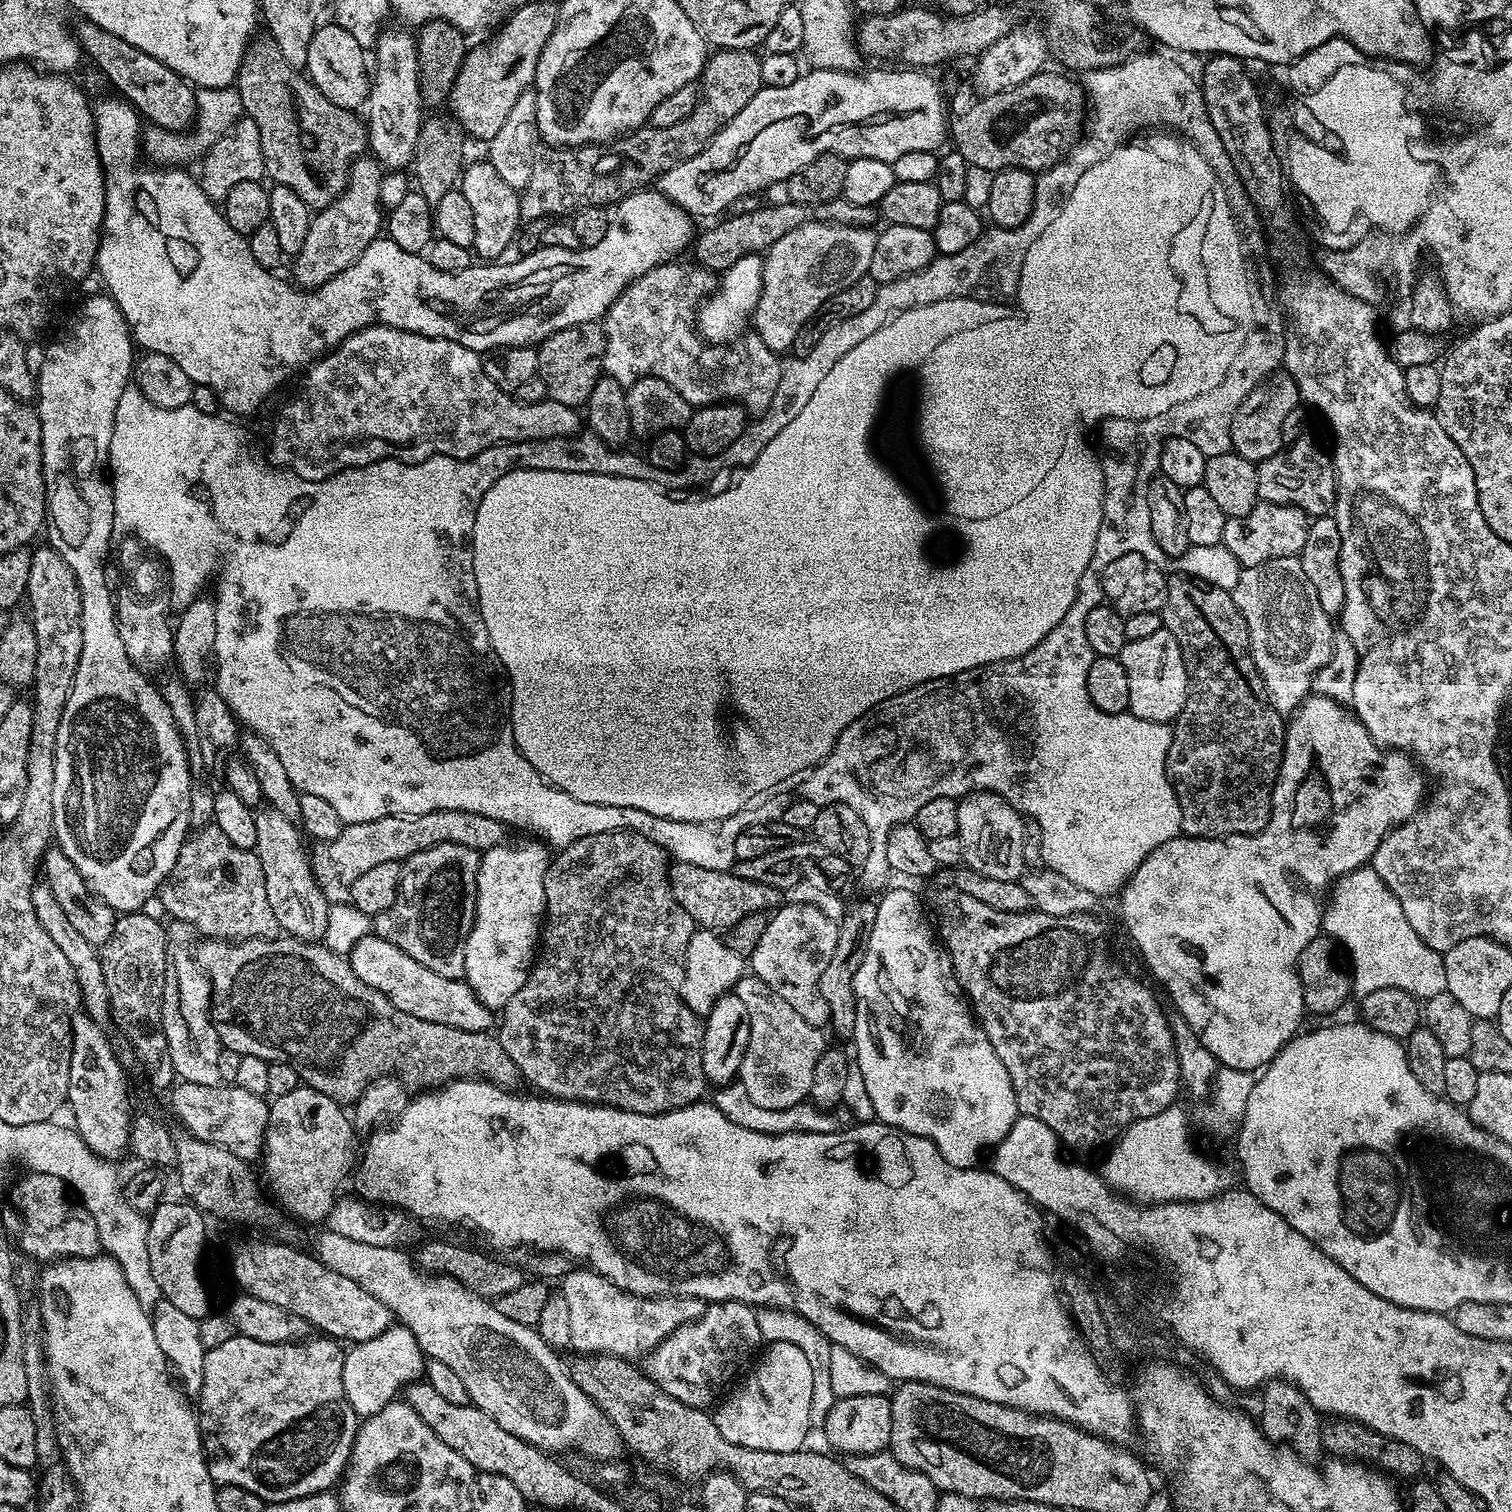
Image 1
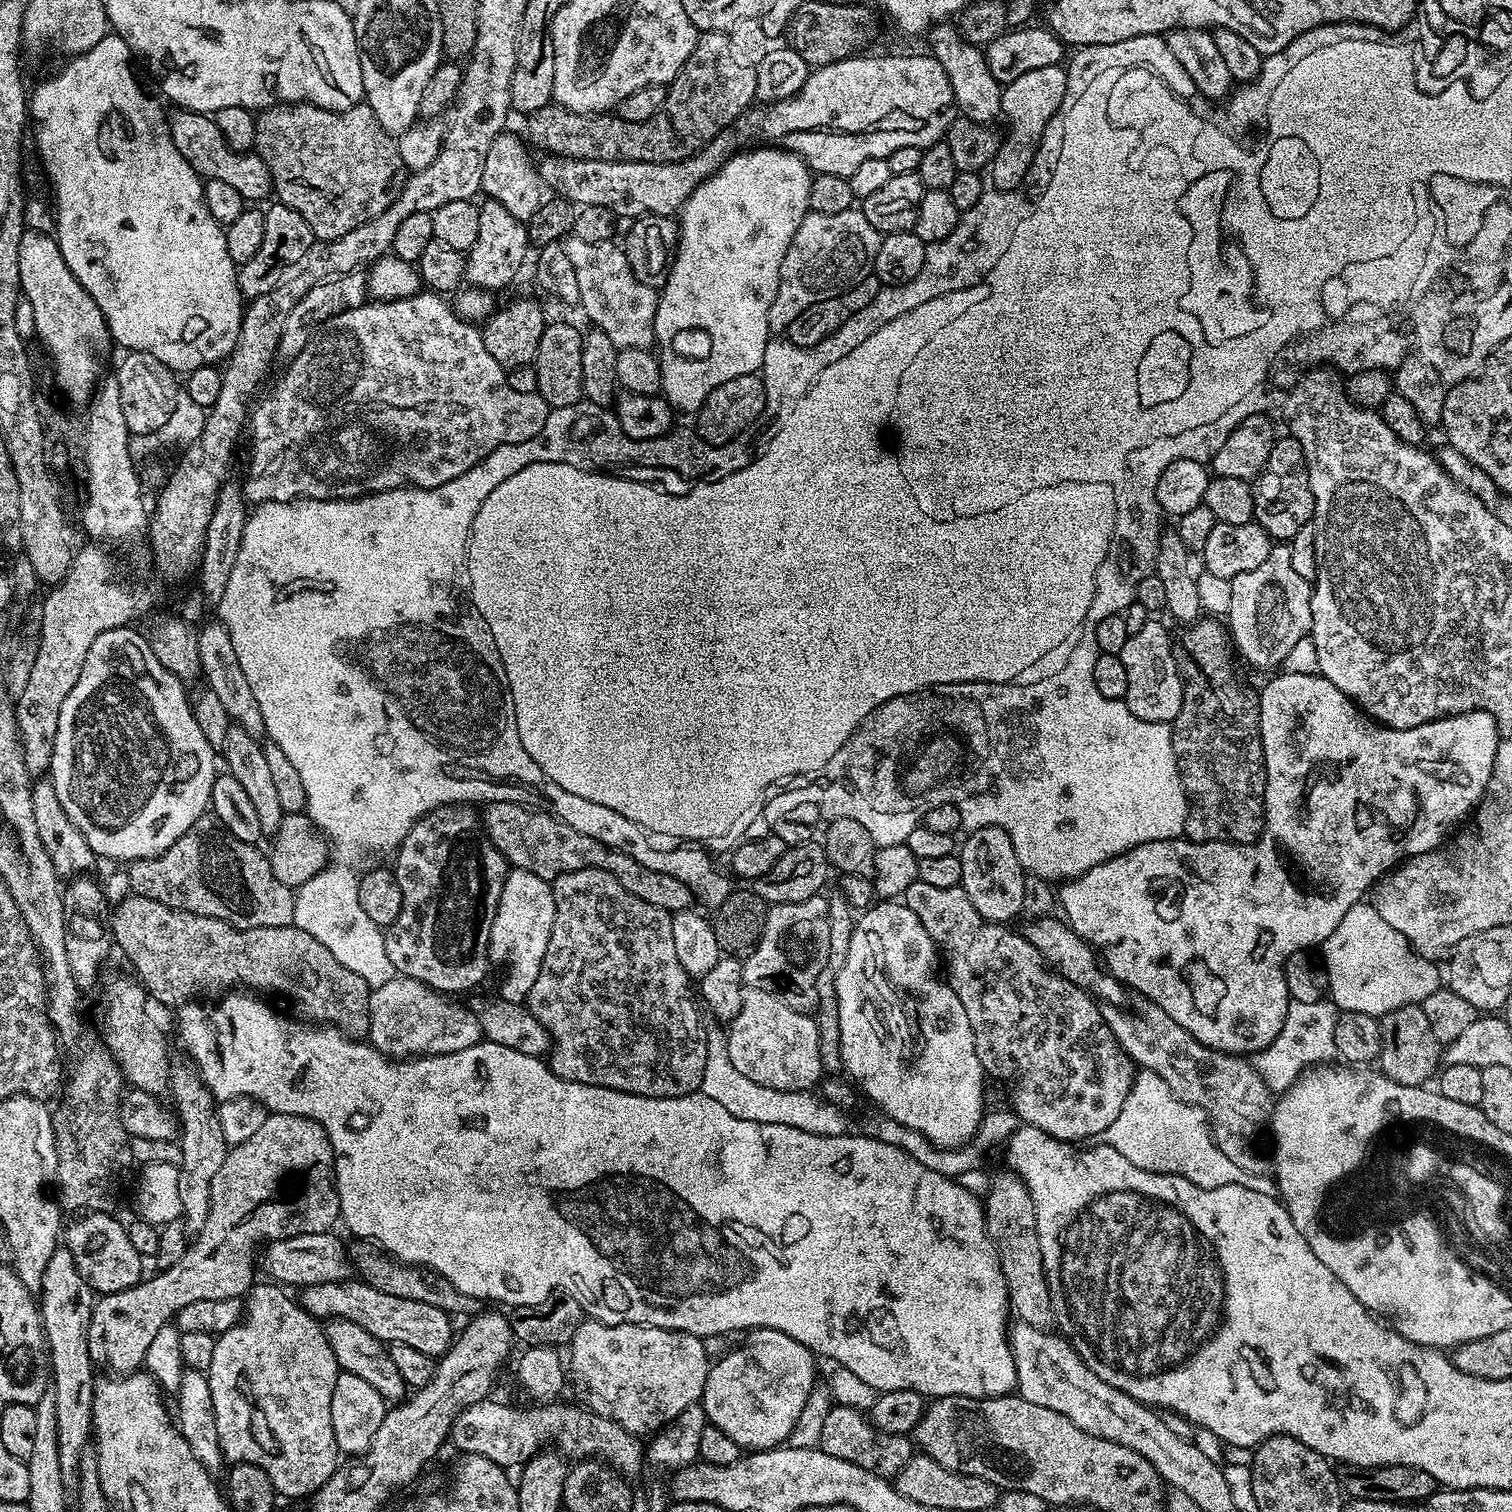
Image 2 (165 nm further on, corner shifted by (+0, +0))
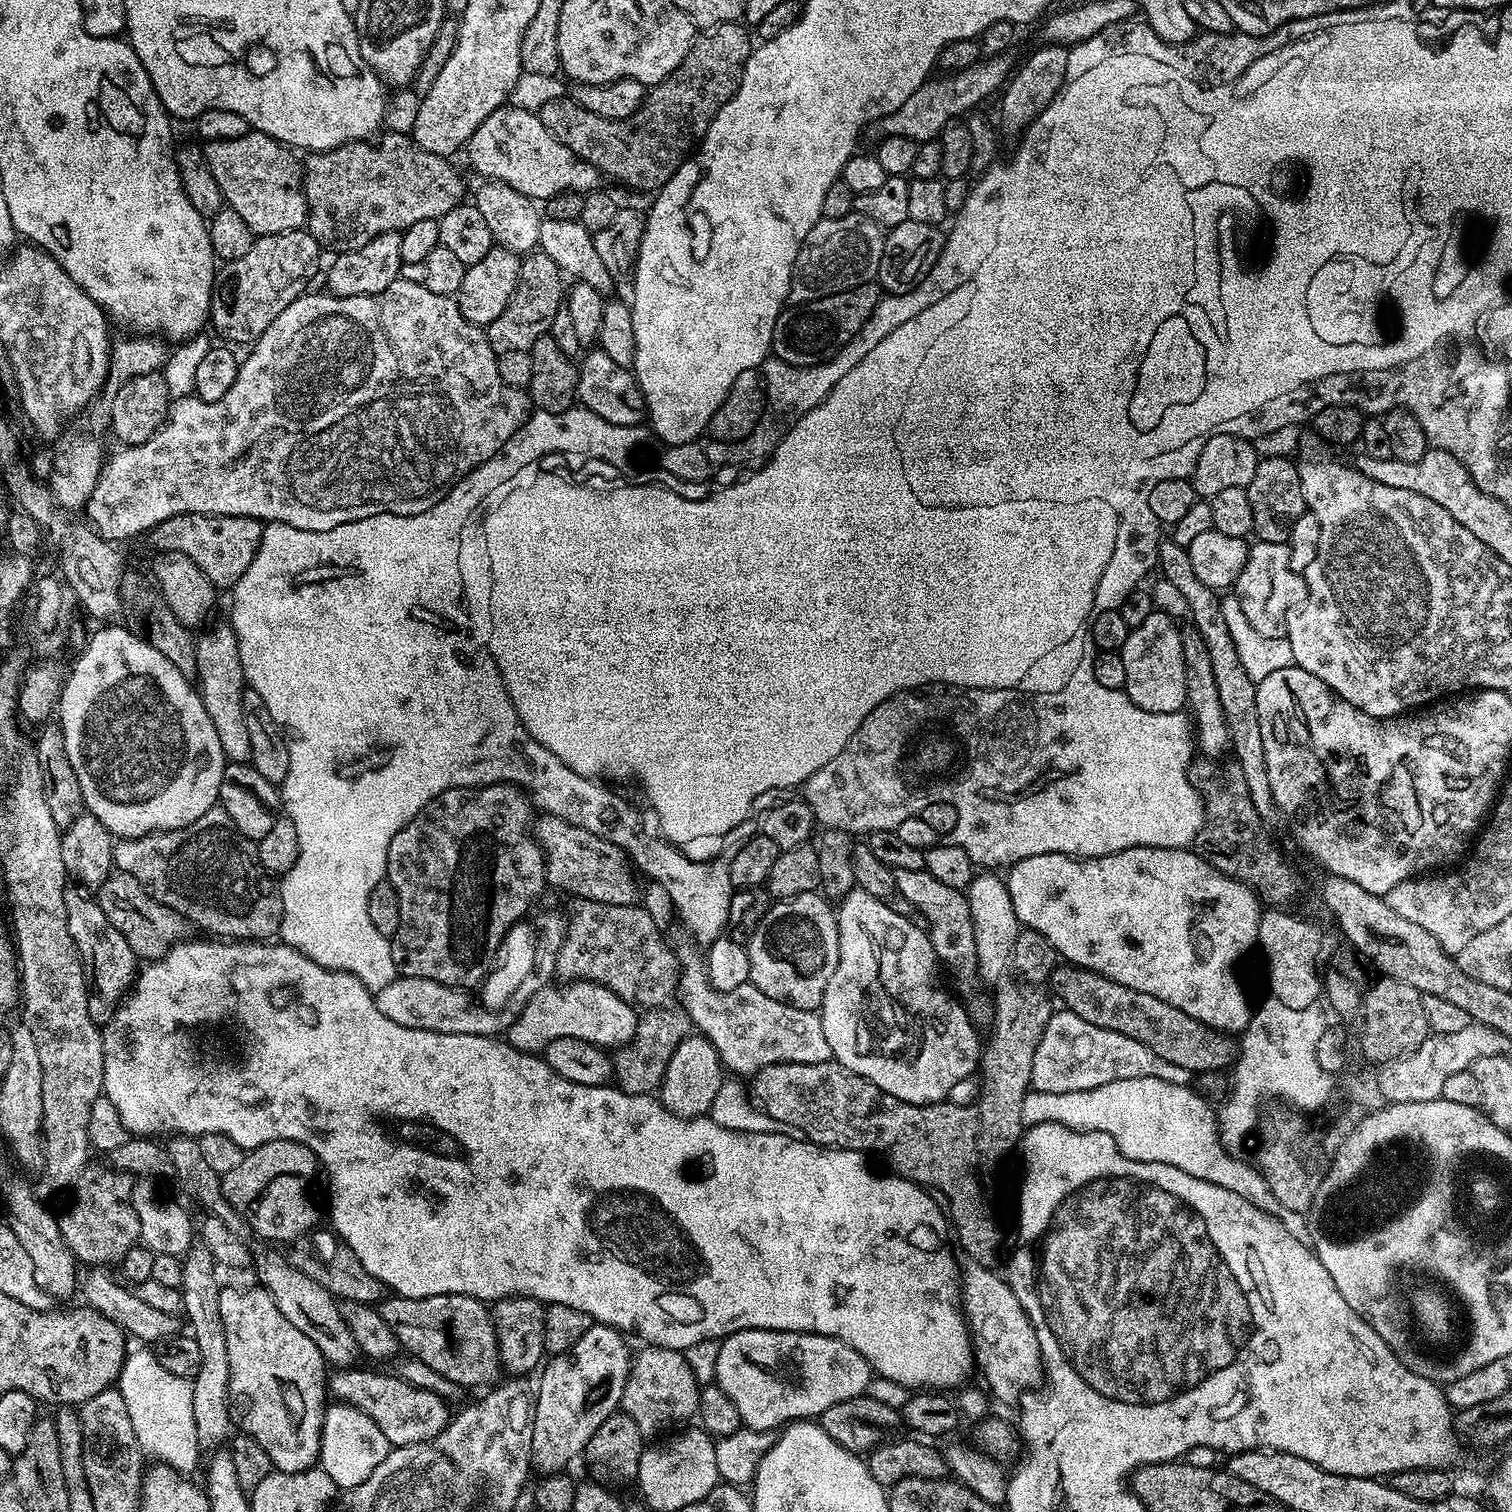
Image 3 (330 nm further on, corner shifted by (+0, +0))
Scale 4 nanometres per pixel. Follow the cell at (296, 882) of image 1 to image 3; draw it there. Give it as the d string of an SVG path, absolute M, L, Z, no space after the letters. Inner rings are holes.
M224 622L209 632L199 633L196 640L197 674L195 687L218 730L218 742L222 742L225 757L234 764L247 764L252 759L250 754L250 733L246 730L246 718L242 718L242 694L246 687L242 662L238 654L238 642L231 623Z

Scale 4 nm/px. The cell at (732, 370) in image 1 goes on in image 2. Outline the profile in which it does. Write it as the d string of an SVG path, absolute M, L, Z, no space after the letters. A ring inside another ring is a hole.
M571 235L563 241L566 257L572 263L572 270L577 272L579 307L584 307L586 315L592 319L591 323L616 344L617 349L653 347L656 340L654 318L656 317L656 302L658 292L651 283L636 279L636 272L630 270L630 262L626 262L626 254L619 243L612 240L604 242L582 242L582 239Z

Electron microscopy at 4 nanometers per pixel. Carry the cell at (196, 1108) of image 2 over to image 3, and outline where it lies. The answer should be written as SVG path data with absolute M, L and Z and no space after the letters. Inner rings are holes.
M193 1246L183 1257L184 1273L180 1291L184 1297L183 1315L190 1327L190 1334L198 1342L202 1362L198 1362L198 1374L192 1377L192 1397L194 1398L194 1426L198 1430L201 1449L216 1450L229 1439L234 1425L228 1413L228 1382L230 1364L226 1358L226 1330L222 1326L222 1314L218 1310L221 1281L216 1281L218 1265L210 1250L203 1246Z

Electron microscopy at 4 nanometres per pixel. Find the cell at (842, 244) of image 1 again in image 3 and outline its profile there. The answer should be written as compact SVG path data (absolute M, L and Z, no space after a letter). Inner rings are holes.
M859 214L829 220L821 218L804 239L796 265L792 268L788 304L821 300L875 281L880 271L884 237L879 225Z

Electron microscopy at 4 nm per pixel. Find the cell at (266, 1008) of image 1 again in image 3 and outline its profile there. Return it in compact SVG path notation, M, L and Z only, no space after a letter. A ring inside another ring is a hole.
M119 870L108 873L106 882L102 882L95 893L98 903L102 906L102 914L110 918L114 930L130 942L137 957L151 962L163 957L169 947L189 935L190 924L182 914L170 910L170 906L160 904L153 896L148 895L138 878ZM145 956L145 957L144 957Z

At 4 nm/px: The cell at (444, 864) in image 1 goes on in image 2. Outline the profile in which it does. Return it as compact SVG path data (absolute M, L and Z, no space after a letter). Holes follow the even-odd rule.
M444 804L436 808L433 812L427 812L422 819L417 820L406 834L406 838L401 842L400 847L395 849L396 864L394 871L398 878L398 886L402 886L402 910L393 924L388 925L384 932L384 945L386 954L390 954L390 962L393 969L401 976L409 976L411 979L418 979L430 988L434 988L445 994L456 994L454 992L468 992L475 984L480 984L484 980L484 975L490 969L488 958L488 939L490 938L490 926L494 922L494 910L498 906L498 898L502 894L502 886L506 882L510 871L510 865L504 859L503 854L493 846L488 840L488 835L484 832L482 816L475 807L467 804Z

